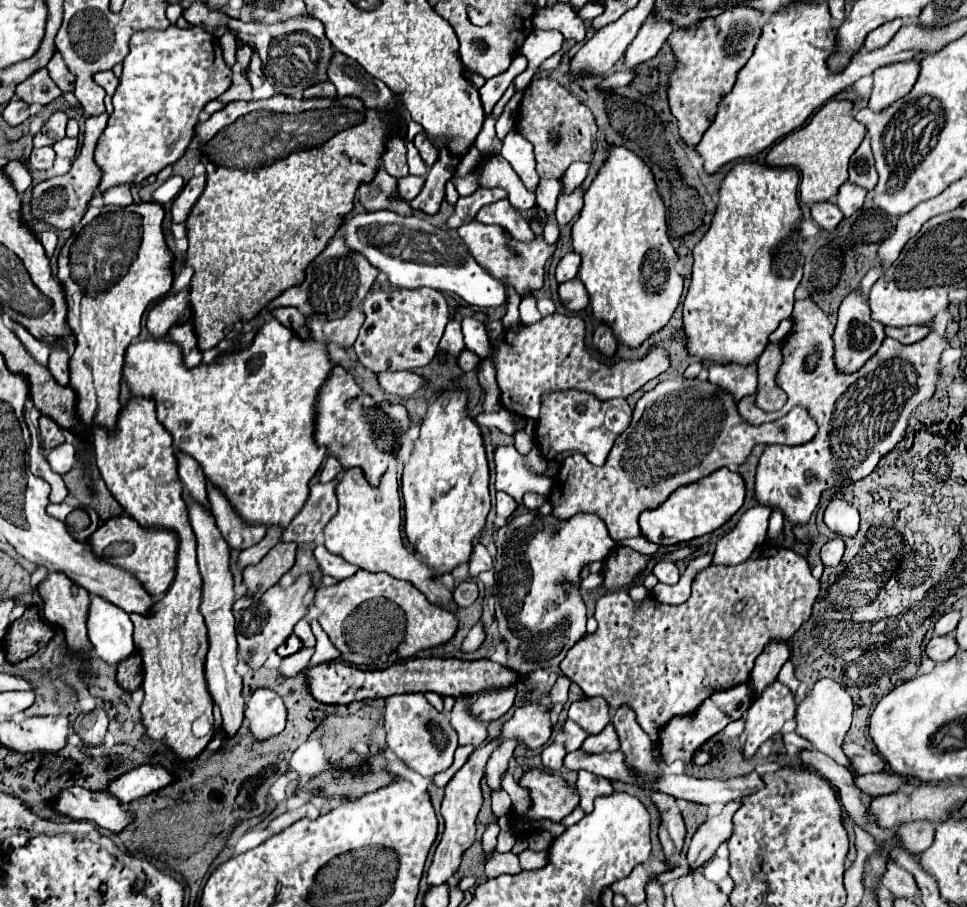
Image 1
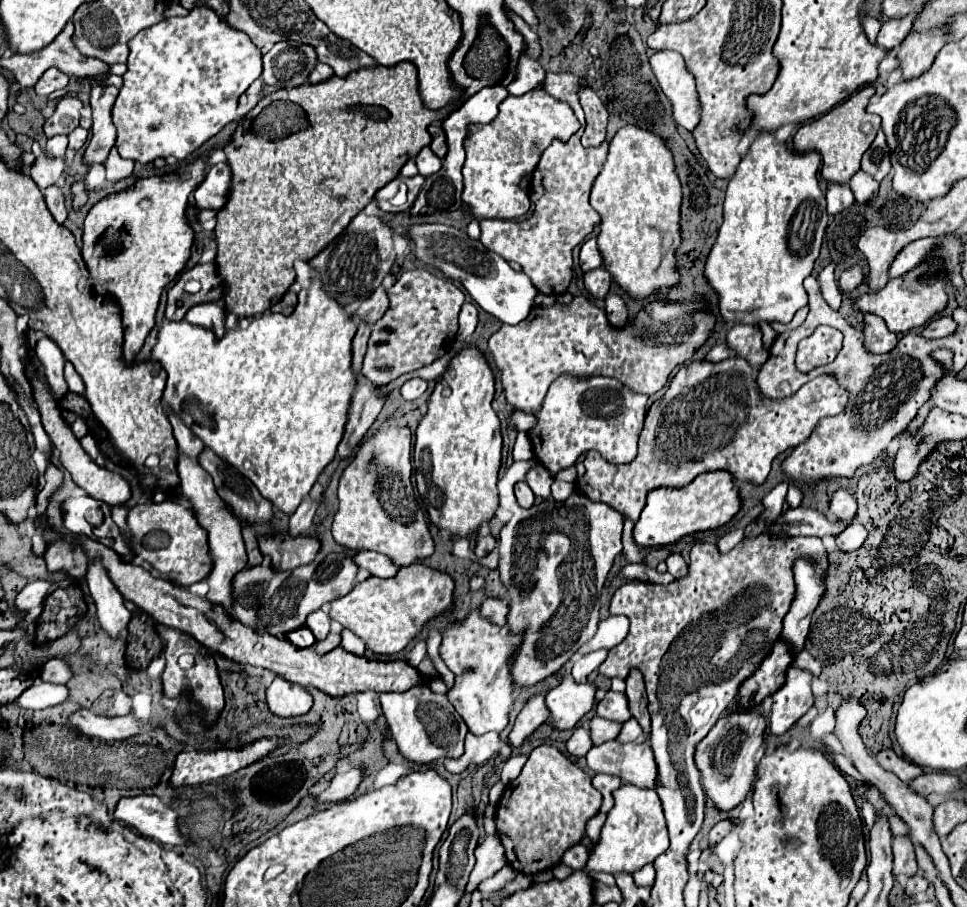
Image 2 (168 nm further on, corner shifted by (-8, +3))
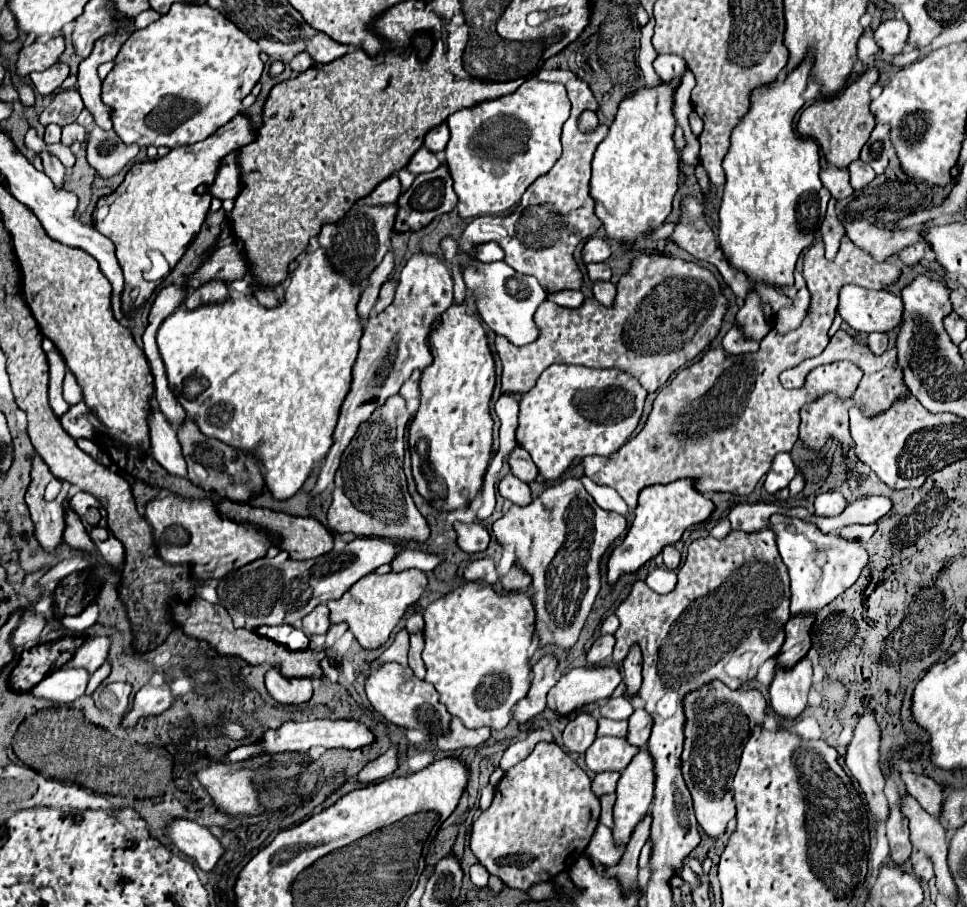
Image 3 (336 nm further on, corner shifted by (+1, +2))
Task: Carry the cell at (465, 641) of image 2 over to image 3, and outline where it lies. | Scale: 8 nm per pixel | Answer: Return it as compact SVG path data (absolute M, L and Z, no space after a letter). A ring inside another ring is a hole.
M462 582L458 588L454 588L450 594L446 594L444 598L432 602L426 610L424 610L424 640L426 640L426 646L424 646L424 652L422 652L422 660L428 668L428 674L426 674L426 682L430 682L438 696L440 696L440 702L448 708L448 712L456 718L462 720L462 724L466 728L482 728L482 726L488 726L492 730L502 730L508 722L510 722L510 710L512 706L524 698L522 694L528 692L528 686L530 686L530 644L532 644L532 636L534 636L534 606L532 606L532 600L526 596L526 594L504 594L504 592L496 592L492 586L488 584L482 584L482 582Z

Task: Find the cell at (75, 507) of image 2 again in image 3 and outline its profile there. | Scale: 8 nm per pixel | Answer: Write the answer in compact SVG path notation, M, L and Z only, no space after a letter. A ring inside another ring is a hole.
M80 492L72 496L70 499L70 506L72 506L76 512L80 512L80 510L78 510L78 506L83 506L83 511L87 510L90 506L98 509L102 507L100 502L98 502L94 496L86 492Z

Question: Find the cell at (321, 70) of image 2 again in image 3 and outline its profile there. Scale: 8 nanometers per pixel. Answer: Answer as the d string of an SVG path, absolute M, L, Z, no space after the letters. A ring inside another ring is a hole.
M298 54L298 56L294 56L294 58L290 60L290 68L292 68L296 74L306 72L312 64L314 64L314 60L312 60L308 54Z

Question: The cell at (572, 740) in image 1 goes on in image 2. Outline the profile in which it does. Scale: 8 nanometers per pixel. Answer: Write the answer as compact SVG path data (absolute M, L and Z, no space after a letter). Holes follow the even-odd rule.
M593 717L591 719L593 745L601 745L605 741L617 739L619 731L621 731L621 723L617 723L617 721L609 721L609 719L603 719L603 717Z

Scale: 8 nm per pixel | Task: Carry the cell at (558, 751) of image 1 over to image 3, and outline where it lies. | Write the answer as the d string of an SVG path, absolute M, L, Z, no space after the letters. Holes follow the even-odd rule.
M578 712L564 728L562 740L570 752L586 752L588 746L596 740L596 720L586 712Z

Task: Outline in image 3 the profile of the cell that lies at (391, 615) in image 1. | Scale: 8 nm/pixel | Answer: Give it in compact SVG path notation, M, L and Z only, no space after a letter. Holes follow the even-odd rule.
M404 570L404 572L388 572L388 574L368 574L360 578L350 590L338 598L330 600L326 606L330 610L330 622L346 622L348 630L360 642L362 648L374 650L380 648L392 634L392 630L402 620L406 608L416 604L424 592L428 590L428 576L422 570Z

